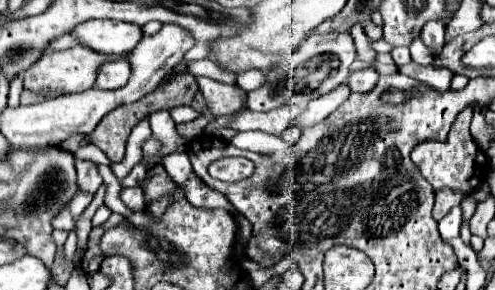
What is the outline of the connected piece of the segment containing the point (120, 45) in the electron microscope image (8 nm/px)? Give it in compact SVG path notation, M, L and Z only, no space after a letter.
M87 21L79 25L79 29L73 31L73 35L79 37L79 41L91 49L99 49L99 53L129 53L135 49L135 45L143 37L143 29L135 23L123 23L123 21Z

